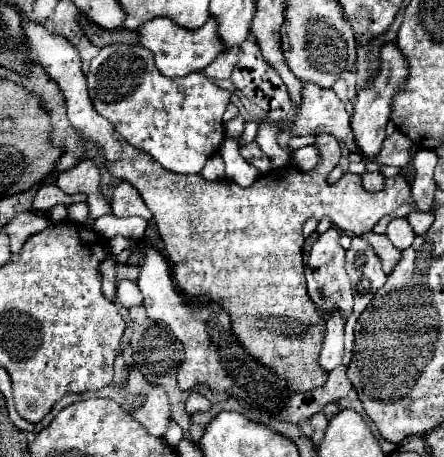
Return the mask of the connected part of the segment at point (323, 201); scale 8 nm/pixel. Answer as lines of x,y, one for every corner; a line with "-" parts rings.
22,16
22,20
24,20
22,34
28,40
30,56
46,68
48,76
58,84
60,92
64,94
66,114
68,114
70,124
76,128
76,132
84,140
94,142
98,146
98,150
104,158
104,168
114,178
120,178
120,180
132,184
140,192
146,206
152,210
160,236
164,240
164,252
170,260
172,274
174,274
180,290
194,298
208,296
208,300
220,302
230,312
232,328
234,328
240,344
246,350
250,350
250,354
256,356
258,362
262,362
276,374
286,376
288,390
308,392
308,390
322,386
326,382
328,374
324,374
320,370
318,356
320,356
326,324
306,292
304,264
302,264
302,246
304,246
302,226
306,224
308,218
324,218
325,216
331,219
334,227
347,231
348,234
366,234
374,228
374,224
382,216
394,212
404,202
410,202
412,208
416,210
416,204
412,200
410,186
406,184
406,180
400,174
394,178
388,178
384,184
384,190
376,192
376,194
366,192
362,188
362,178
358,174
346,174
336,184
328,184
326,176
332,170
332,166
338,164
338,158
340,158
340,144
334,136
316,136
314,146
318,148
318,154
320,154
316,168
312,168
308,172
296,170
294,166
288,166
292,170
282,170
282,168
272,170
272,172
262,174
248,188
242,188
230,180
208,182
200,174
192,174
192,176
190,174
184,174
184,176
172,174
172,172
164,170
148,154
144,154
144,152
136,150
134,146
130,146
128,142
124,142
124,138
120,138
120,134
116,134
112,122
108,122
106,118
96,114
96,110
90,102
88,90
86,90
86,76
82,74
82,62
80,62
76,46
72,46
62,36
50,34
44,26
34,24
34,22
26,20
24,16

